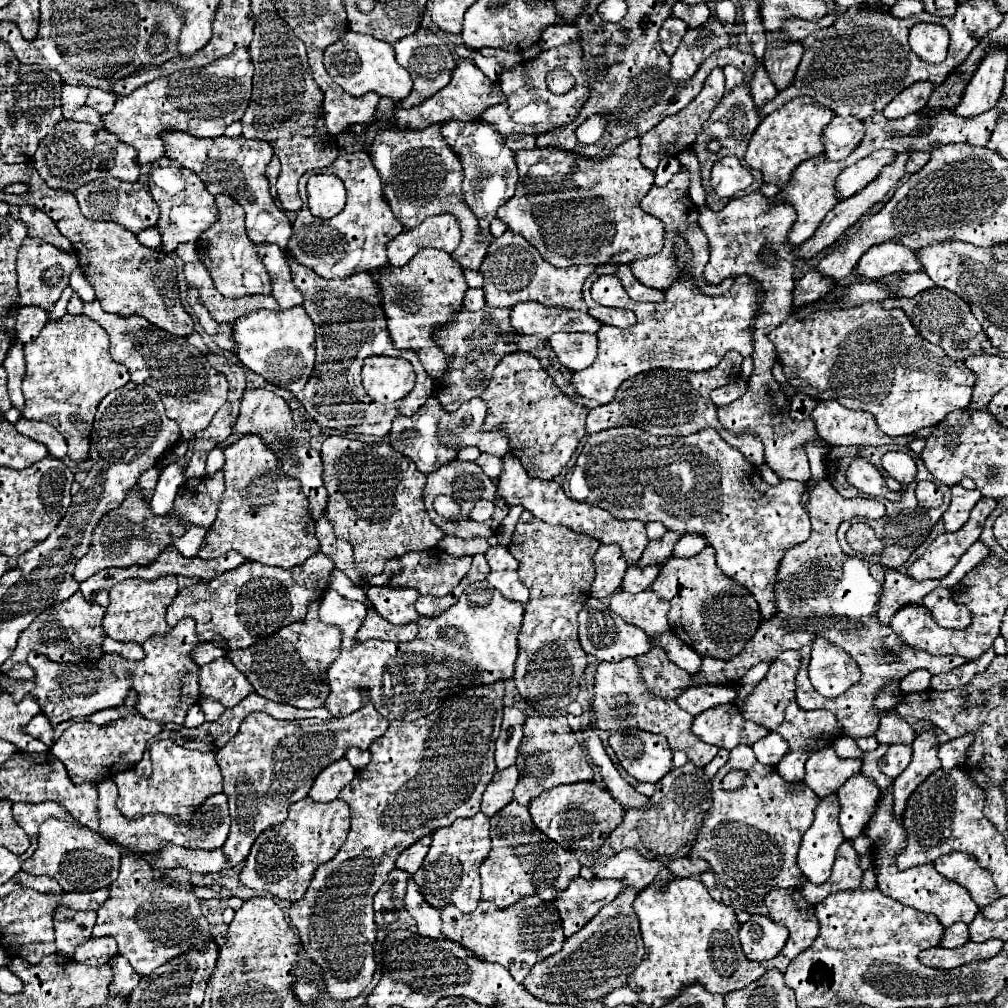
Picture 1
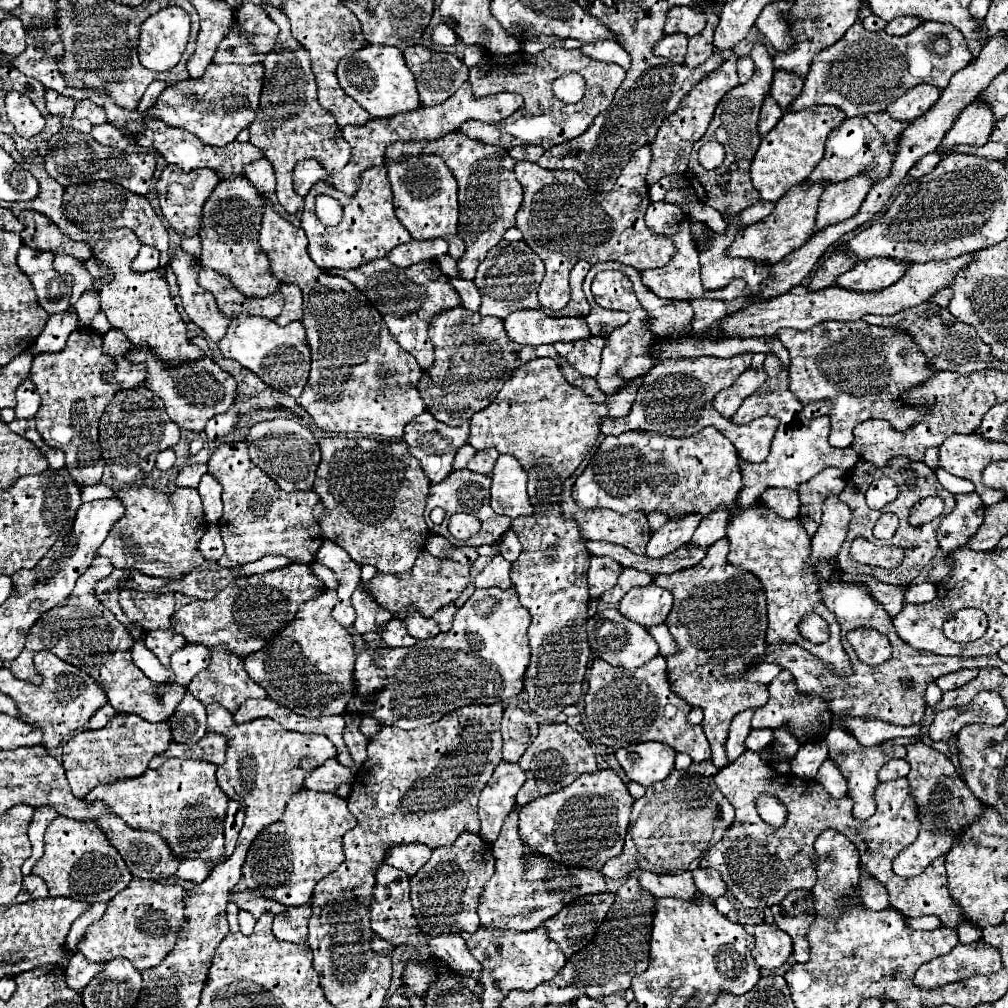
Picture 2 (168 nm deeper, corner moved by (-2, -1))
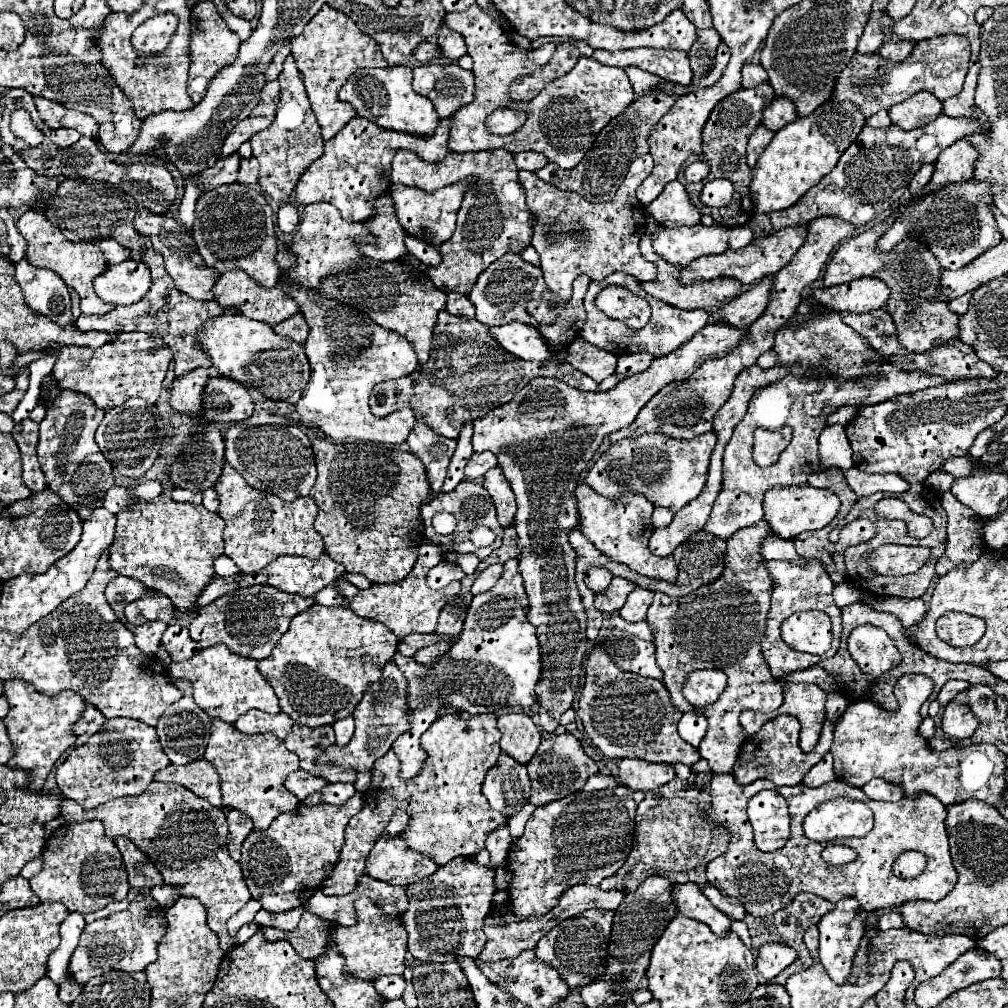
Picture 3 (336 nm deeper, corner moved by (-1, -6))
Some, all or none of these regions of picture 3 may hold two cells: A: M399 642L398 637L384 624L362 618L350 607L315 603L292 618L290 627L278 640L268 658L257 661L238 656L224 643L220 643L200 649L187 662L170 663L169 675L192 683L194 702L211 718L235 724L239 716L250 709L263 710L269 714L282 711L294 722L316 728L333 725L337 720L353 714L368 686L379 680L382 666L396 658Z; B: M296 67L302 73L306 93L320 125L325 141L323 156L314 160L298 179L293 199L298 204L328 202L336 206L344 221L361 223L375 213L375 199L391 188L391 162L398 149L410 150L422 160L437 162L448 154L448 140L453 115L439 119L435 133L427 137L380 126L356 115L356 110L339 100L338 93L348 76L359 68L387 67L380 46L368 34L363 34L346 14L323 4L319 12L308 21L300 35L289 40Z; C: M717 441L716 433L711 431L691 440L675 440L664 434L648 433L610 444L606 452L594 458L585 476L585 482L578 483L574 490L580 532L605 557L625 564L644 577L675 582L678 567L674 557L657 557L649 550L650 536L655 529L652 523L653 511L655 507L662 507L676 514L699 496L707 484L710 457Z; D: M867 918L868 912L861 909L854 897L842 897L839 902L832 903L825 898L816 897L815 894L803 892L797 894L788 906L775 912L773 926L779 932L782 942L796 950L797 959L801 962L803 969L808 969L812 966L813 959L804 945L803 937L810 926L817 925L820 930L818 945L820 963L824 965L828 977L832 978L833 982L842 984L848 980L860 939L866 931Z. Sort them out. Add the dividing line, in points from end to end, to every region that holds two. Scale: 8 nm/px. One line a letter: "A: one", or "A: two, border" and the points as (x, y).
A: two, border (258, 661), (257, 669), (277, 697), (280, 711)
B: two, border (357, 115), (352, 117), (330, 139), (325, 141)
C: two, border (584, 482), (600, 495), (613, 501), (617, 501), (626, 492), (637, 492), (654, 507)
D: two, border (833, 903), (833, 907), (817, 922), (817, 925)

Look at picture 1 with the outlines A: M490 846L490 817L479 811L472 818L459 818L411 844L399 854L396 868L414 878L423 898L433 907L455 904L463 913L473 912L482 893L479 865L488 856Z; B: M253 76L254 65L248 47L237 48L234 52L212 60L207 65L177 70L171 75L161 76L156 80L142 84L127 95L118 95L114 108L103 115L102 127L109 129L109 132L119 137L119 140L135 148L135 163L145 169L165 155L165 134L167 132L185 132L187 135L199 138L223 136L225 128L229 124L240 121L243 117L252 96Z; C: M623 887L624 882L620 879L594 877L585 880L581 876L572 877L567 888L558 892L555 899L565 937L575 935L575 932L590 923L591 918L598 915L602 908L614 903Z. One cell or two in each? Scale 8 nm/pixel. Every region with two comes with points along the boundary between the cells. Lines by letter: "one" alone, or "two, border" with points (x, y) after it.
A: two, border (432, 835), (426, 856), (418, 868), (410, 875)
B: one
C: one

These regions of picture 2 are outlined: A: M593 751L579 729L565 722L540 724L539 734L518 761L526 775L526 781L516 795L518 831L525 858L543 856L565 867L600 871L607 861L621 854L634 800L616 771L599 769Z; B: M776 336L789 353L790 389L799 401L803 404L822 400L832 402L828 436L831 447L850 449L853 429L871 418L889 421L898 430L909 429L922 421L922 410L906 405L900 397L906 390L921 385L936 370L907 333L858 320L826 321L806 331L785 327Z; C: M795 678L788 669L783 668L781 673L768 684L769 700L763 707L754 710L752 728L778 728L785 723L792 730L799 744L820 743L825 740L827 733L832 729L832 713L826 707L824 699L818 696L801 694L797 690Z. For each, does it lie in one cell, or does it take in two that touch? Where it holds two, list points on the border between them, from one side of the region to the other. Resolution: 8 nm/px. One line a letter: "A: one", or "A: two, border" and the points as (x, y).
A: two, border (599, 770), (582, 773), (563, 788), (538, 796), (518, 808)
B: one
C: one

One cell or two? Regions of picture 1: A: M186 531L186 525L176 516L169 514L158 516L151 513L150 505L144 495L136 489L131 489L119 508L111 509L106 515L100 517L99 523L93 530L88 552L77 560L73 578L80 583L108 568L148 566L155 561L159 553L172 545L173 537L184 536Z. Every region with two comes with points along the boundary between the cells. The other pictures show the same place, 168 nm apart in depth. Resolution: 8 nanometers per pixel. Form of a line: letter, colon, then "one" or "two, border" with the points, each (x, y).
A: one

